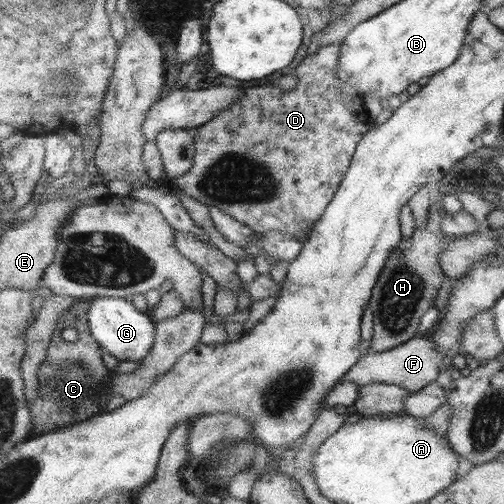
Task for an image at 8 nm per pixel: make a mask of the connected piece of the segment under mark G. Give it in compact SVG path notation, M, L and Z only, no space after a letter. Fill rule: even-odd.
M96 296L90 302L88 318L95 340L118 361L141 362L152 351L157 324L150 314L141 312L129 299Z

